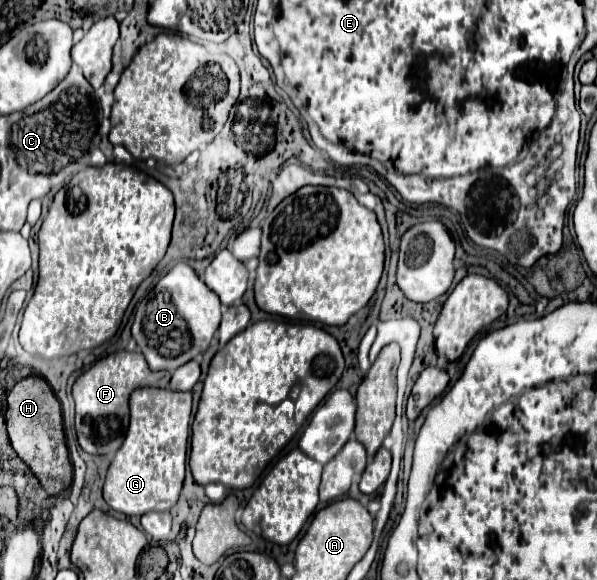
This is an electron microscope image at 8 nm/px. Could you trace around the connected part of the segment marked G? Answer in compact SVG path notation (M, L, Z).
M138 388L129 398L130 421L126 440L116 452L106 480L104 480L104 502L126 516L142 516L150 510L170 510L184 482L184 468L187 468L188 440L192 410L192 392L174 392L168 388Z

